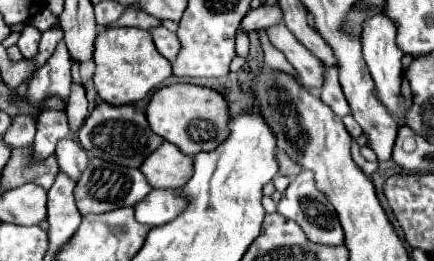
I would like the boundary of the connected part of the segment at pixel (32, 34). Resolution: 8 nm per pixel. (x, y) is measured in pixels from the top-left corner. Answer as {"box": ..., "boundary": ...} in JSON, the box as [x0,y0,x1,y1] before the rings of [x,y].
{"box":[16,25,40,59],"boundary":[[[24,25],[16,45],[20,47],[20,51],[26,59],[30,59],[38,53],[38,43],[40,43],[40,31],[34,25]]]}

